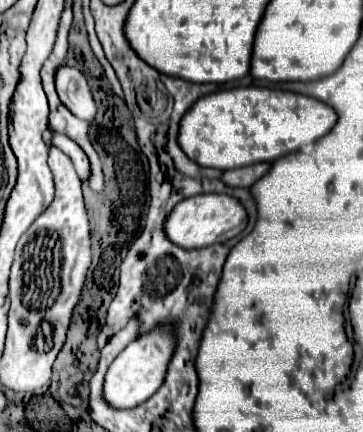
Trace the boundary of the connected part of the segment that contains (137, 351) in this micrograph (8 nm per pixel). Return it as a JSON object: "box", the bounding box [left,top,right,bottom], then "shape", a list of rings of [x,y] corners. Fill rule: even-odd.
{"box":[103,327,175,409],"shape":[[[159,327],[155,331],[149,331],[147,335],[137,337],[109,365],[103,381],[103,399],[115,409],[133,409],[139,403],[145,403],[161,387],[173,349],[175,349],[175,333],[169,327]]]}

